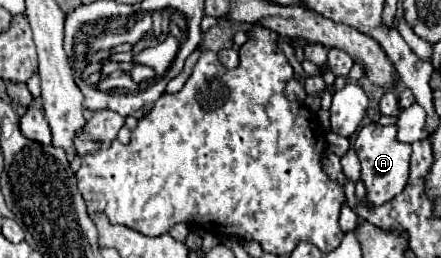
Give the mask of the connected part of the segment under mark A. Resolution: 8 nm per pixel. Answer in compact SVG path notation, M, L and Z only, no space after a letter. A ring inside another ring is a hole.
M369 123L357 133L357 139L355 139L355 153L361 161L361 181L367 187L367 201L371 201L373 205L383 205L391 201L407 185L411 145L397 141L395 135L397 135L395 125L385 127L379 123Z

